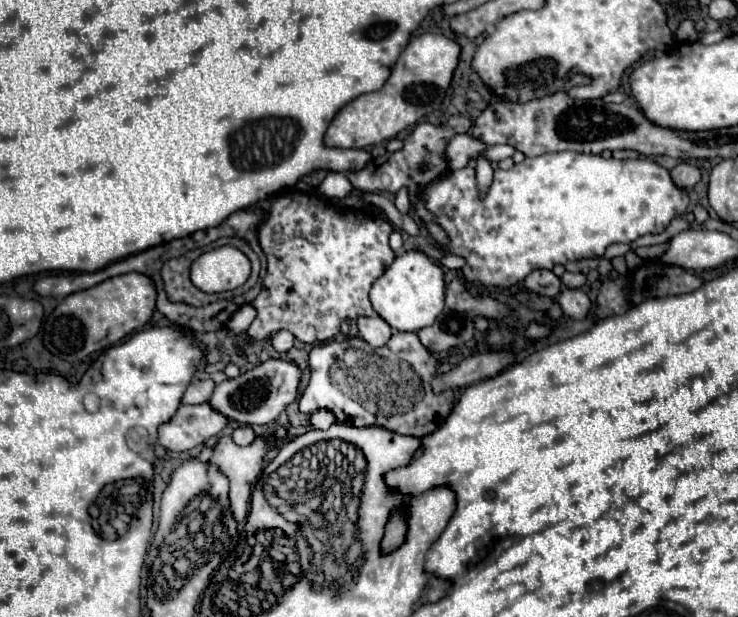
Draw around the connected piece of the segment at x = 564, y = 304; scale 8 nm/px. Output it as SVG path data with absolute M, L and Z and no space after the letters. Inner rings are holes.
M569 288L561 292L559 304L561 304L561 310L573 320L585 320L593 308L589 296L583 290L569 290Z

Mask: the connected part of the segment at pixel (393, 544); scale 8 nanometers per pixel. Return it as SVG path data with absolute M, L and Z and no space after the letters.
M393 516L389 520L389 524L387 524L387 532L385 532L385 538L383 538L383 550L389 552L389 550L397 548L405 538L405 530L407 530L407 526L405 526L403 518L401 516Z

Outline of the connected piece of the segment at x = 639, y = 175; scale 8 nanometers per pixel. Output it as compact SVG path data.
M551 152L525 158L511 170L497 168L485 200L477 196L475 170L471 166L453 170L447 178L431 182L421 192L421 198L451 238L445 250L467 260L463 266L465 280L483 286L513 286L523 282L535 268L551 270L555 264L565 264L567 260L603 256L605 248L615 242L633 242L639 236L663 232L689 206L687 192L675 188L669 170L649 158L615 160L579 152Z

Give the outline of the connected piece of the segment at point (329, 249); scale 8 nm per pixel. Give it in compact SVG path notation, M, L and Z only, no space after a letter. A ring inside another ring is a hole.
M291 190L275 198L269 218L259 228L259 244L267 256L267 278L261 294L251 302L257 318L247 334L253 340L265 340L279 330L289 330L301 342L329 342L339 334L341 320L355 320L357 316L375 316L369 302L369 288L381 272L393 262L395 252L389 246L393 226L383 216L365 214L361 210L339 210L317 194L299 194ZM287 304L287 310L281 308Z

